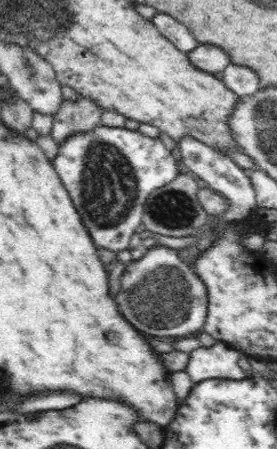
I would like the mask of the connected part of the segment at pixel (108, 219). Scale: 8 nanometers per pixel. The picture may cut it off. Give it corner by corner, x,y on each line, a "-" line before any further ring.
100,124
87,133
87,135
71,137
66,143
60,144
53,165
76,210
80,212
84,226
91,233
95,245
117,253
128,248
130,237
142,224
144,204
150,192
172,182
179,174
178,164
159,138
150,138
141,134
139,130

